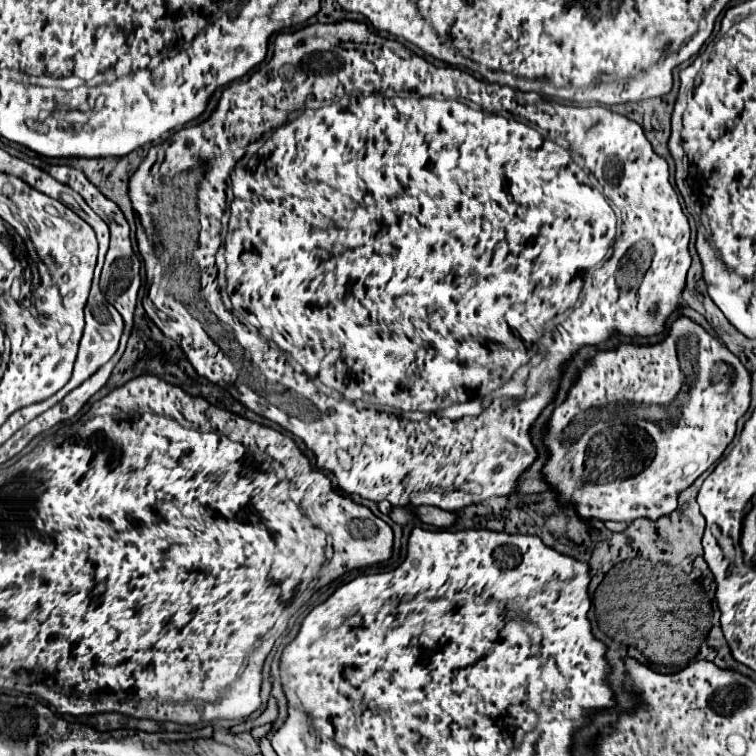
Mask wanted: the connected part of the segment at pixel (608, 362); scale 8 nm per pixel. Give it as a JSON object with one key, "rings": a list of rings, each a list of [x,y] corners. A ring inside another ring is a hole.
{"rings":[[[677,317],[677,321],[671,323],[665,339],[661,343],[655,345],[637,345],[637,343],[621,343],[617,349],[613,351],[597,351],[587,363],[585,367],[579,371],[575,383],[571,385],[567,399],[555,407],[553,415],[547,421],[547,427],[541,435],[541,441],[545,445],[545,449],[549,451],[549,459],[543,465],[541,477],[543,481],[551,487],[551,491],[557,493],[557,503],[559,507],[567,509],[573,507],[575,513],[579,515],[579,519],[583,521],[621,521],[621,523],[633,523],[635,519],[651,519],[657,521],[663,515],[669,515],[677,509],[677,495],[687,489],[689,485],[693,485],[693,481],[705,473],[727,449],[727,445],[733,441],[735,437],[735,429],[737,429],[737,421],[739,417],[745,415],[745,411],[749,409],[749,401],[751,401],[751,375],[745,369],[745,365],[739,361],[737,355],[733,355],[723,341],[715,339],[713,335],[709,335],[699,323],[695,323],[689,317]],[[647,445],[653,445],[653,457],[647,463]]]}

